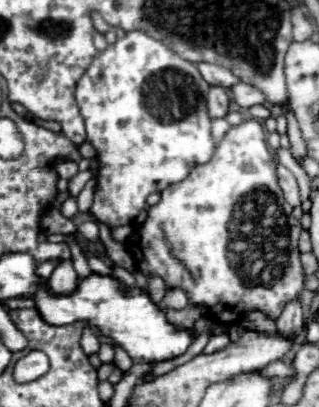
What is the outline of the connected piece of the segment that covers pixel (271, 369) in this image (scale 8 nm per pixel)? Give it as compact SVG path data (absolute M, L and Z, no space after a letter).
M282 361L268 363L266 367L262 367L262 369L258 369L258 371L266 371L266 375L270 375L270 377L290 377L290 379L296 377L296 369L294 369L292 365L282 363Z

